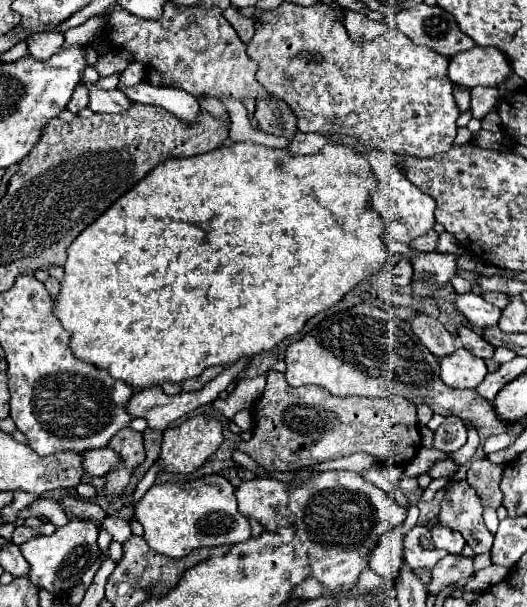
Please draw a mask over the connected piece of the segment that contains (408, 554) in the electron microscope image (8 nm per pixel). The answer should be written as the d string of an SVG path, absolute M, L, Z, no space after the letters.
M415 525L403 539L403 559L409 563L411 569L425 569L431 573L433 565L437 565L437 561L441 561L441 557L445 557L447 553L443 549L425 549L419 543L419 529L425 529L425 525Z

